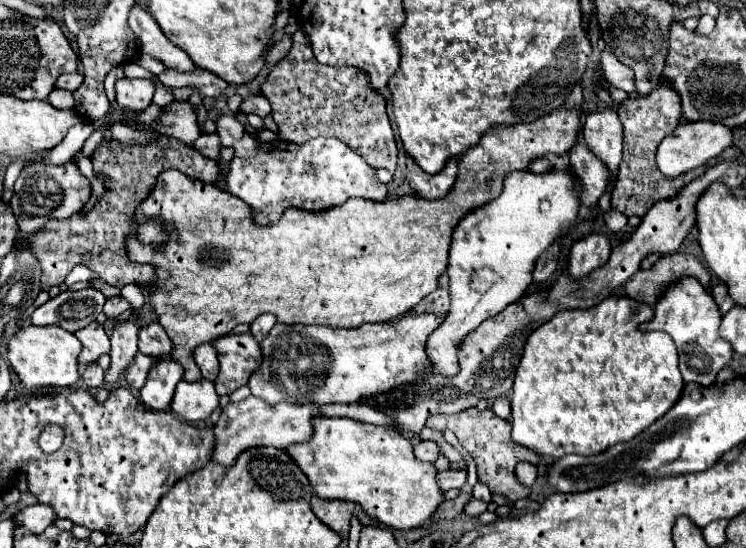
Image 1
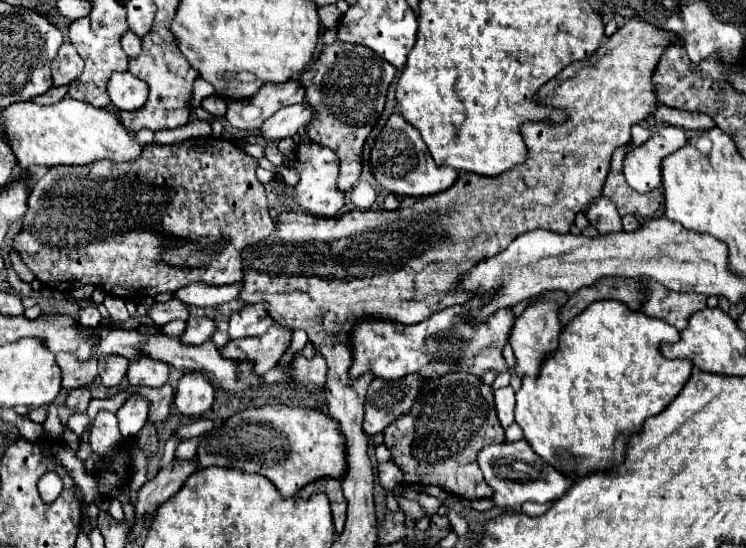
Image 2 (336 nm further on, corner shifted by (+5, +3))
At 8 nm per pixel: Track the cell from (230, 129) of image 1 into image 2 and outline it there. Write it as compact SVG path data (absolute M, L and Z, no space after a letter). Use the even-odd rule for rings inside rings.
M308 104L286 106L260 126L260 136L264 140L272 140L272 142L290 138L298 132L300 126L308 124L312 118L314 118L314 110Z

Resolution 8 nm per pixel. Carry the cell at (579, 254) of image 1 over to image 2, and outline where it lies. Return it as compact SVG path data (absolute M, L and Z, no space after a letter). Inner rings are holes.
M548 292L548 294L540 294L514 322L514 328L510 332L510 344L514 348L516 354L516 368L514 372L524 376L536 376L540 370L542 360L558 350L558 338L564 330L564 326L560 324L560 310L562 306L568 302L568 294L564 292Z

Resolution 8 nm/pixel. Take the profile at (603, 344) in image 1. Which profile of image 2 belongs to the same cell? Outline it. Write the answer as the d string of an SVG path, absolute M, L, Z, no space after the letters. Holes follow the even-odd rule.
M618 300L592 302L582 314L578 314L572 322L566 324L566 330L563 330L562 334L560 334L558 352L554 352L554 356L550 356L550 360L546 360L546 364L542 364L540 376L526 376L522 380L522 388L516 392L516 422L524 430L526 442L532 446L532 450L540 458L544 458L550 466L554 466L558 472L566 474L574 482L578 482L580 478L584 478L594 468L602 468L604 470L604 468L610 468L610 466L618 464L618 460L622 460L622 448L614 446L616 438L620 434L628 434L630 430L640 430L640 426L642 426L642 422L646 418L660 414L678 396L678 392L682 390L682 386L688 382L688 378L692 374L694 364L690 364L690 360L670 360L670 358L664 358L658 352L658 348L660 348L662 342L676 342L678 338L680 338L680 332L674 326L670 326L670 324L658 320L658 318L650 318L644 312L634 312L624 302L618 302Z

